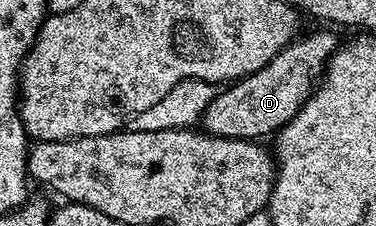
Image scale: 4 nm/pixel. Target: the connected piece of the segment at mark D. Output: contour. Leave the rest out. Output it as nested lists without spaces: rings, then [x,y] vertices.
[[[312,32],[309,36],[303,36],[288,44],[262,70],[243,76],[241,80],[217,91],[204,111],[203,131],[209,136],[259,141],[260,136],[271,137],[285,128],[296,117],[305,100],[312,96],[313,88],[325,75],[328,60],[338,47],[332,32]]]

